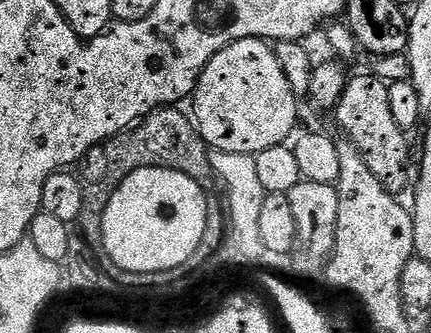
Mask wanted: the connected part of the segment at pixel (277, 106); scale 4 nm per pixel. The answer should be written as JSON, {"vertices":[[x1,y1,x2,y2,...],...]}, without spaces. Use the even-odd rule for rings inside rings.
{"vertices":[[247,38,222,48,222,52,218,52,214,60,206,64,190,102,190,114,196,130,209,150,255,156,266,152,266,148,283,146,293,137,292,129,296,126,296,102,298,96,290,88,290,80,286,80,282,64,278,64,275,49,263,38]]}

